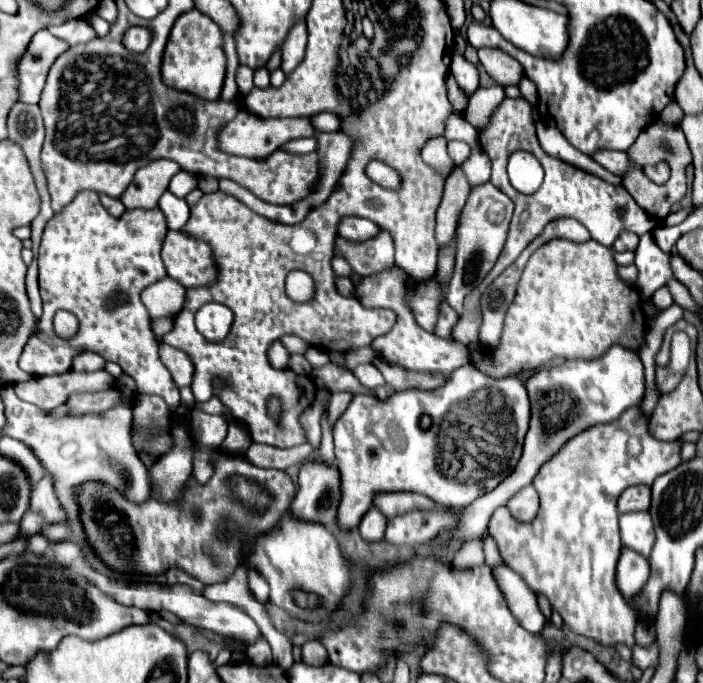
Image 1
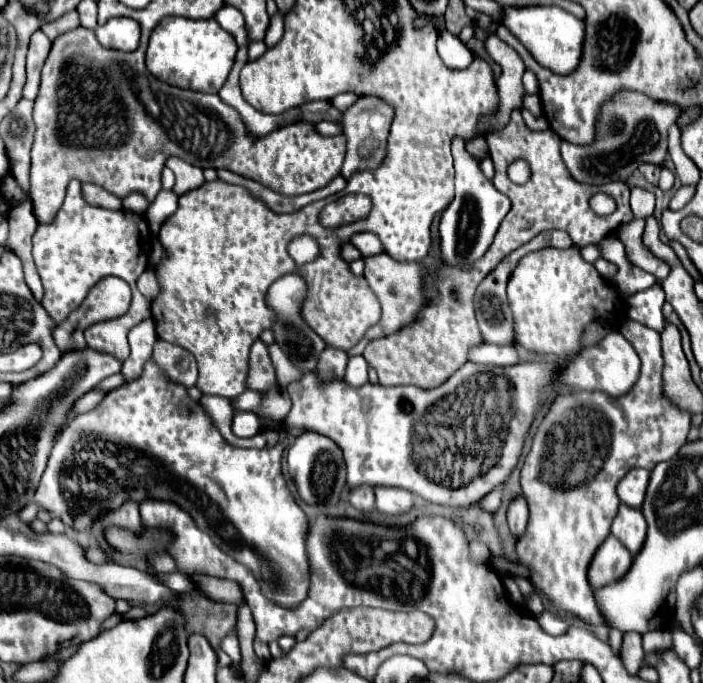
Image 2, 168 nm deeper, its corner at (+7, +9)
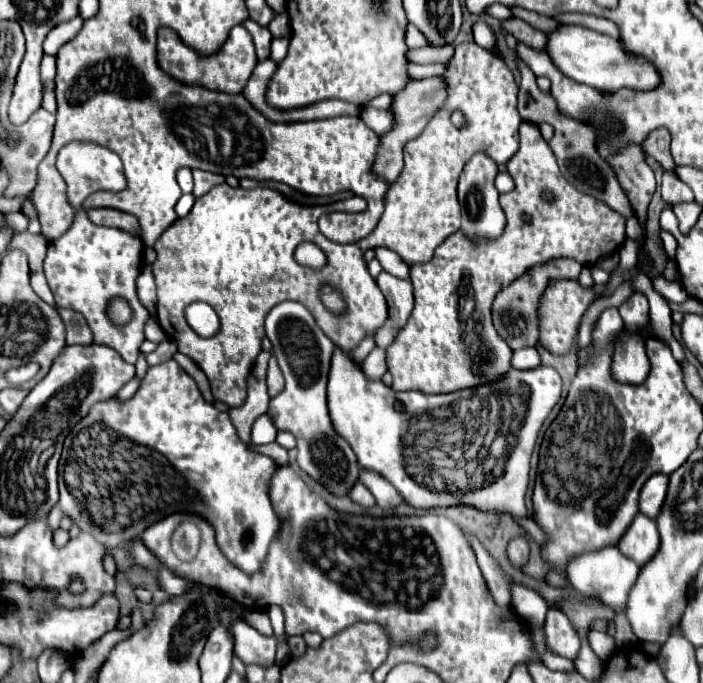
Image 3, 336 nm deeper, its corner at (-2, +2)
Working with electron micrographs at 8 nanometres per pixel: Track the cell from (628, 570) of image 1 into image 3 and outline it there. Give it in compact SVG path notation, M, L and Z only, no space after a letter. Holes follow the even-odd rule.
M607 546L607 548L601 548L601 550L595 550L595 552L589 552L589 554L581 554L581 556L571 558L565 574L567 574L567 580L571 582L571 586L575 590L579 590L585 596L599 598L603 604L607 604L617 614L615 616L615 624L617 624L615 640L617 640L617 646L631 646L631 644L637 644L639 642L635 638L635 634L631 632L631 626L629 626L627 616L623 616L625 614L629 592L631 592L633 582L637 580L637 574L639 574L639 566L631 558L625 558L617 550L617 546Z

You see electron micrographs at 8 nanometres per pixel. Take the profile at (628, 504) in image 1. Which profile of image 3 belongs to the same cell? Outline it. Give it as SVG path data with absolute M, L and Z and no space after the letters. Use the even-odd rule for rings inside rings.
M667 474L651 476L645 482L643 492L639 496L639 510L645 516L657 518L657 514L661 512L661 506L665 502L665 496L667 496L667 484L669 484L669 476Z

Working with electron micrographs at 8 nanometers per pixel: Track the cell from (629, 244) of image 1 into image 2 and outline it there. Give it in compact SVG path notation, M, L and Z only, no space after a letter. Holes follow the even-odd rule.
M598 192L592 196L589 204L590 208L600 216L609 215L616 209L616 203L613 198L603 192Z

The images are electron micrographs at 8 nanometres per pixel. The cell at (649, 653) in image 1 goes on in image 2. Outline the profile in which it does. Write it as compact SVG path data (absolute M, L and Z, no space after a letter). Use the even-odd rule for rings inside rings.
M658 629L658 631L648 631L642 635L642 647L646 653L656 653L672 647L672 635L668 629Z

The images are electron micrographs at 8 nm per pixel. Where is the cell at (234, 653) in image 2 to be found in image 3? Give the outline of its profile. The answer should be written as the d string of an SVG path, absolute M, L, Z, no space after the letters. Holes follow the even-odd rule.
M235 620L231 624L231 632L235 636L235 654L243 660L243 664L271 666L275 660L279 640L273 636L259 634L245 620Z

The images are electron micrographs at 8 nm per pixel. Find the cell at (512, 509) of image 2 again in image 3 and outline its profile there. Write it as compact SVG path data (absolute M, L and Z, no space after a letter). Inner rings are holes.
M513 538L507 544L507 558L513 568L523 568L529 558L529 544L525 538Z

